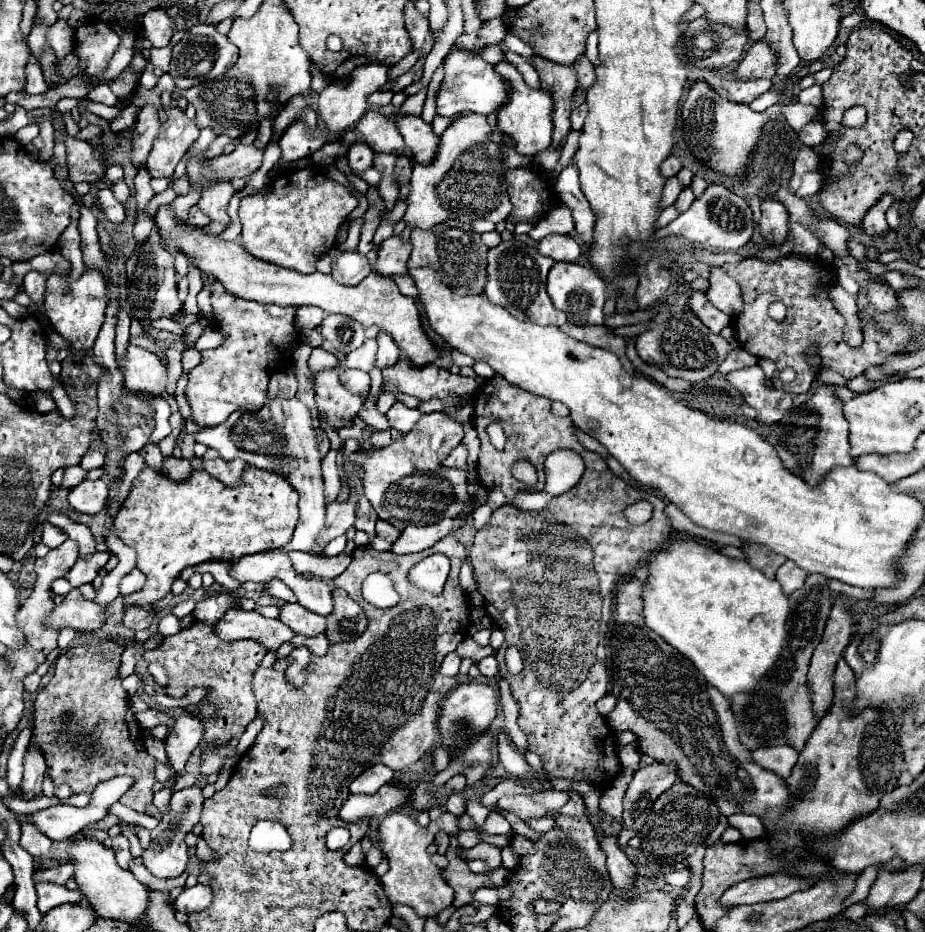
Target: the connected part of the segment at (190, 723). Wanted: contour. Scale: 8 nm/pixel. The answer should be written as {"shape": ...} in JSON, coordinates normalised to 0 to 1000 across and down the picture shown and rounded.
{"shape":[[[198,766],[196,770],[191,770],[187,783],[178,794],[181,815],[189,828],[196,828],[200,824],[206,807],[217,796],[217,790],[219,790],[219,777],[215,768]]]}

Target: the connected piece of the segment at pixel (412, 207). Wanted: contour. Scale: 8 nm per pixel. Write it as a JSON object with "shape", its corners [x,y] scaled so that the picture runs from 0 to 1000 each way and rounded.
{"shape":[[[494,122],[483,139],[475,146],[470,170],[464,176],[446,176],[444,208],[438,227],[438,238],[444,245],[464,247],[483,234],[501,234],[505,238],[531,236],[544,238],[552,227],[548,212],[546,178],[539,167],[539,157],[531,150],[537,135],[531,135],[520,122]]]}

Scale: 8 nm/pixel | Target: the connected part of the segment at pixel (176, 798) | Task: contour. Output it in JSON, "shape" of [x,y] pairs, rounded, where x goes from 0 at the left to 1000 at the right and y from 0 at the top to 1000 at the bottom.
{"shape":[[[204,843],[194,850],[187,850],[187,854],[183,858],[183,869],[174,873],[172,886],[168,891],[163,891],[163,906],[155,914],[155,927],[159,929],[159,933],[165,940],[189,942],[189,940],[198,938],[200,927],[202,927],[202,923],[200,923],[202,921],[202,906],[200,906],[198,897],[202,893],[206,893],[209,886],[215,882],[219,861],[222,861],[222,856],[219,856],[219,850],[215,843]]]}

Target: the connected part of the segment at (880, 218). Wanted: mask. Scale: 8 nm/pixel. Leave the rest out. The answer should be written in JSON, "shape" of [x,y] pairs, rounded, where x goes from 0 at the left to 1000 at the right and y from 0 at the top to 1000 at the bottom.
{"shape":[[[955,208],[952,215],[937,225],[937,230],[935,230],[931,240],[933,240],[933,247],[939,253],[948,253],[948,251],[955,251],[955,249],[961,247],[961,242],[957,238],[957,225],[965,219],[965,215],[968,215],[965,208]]]}

